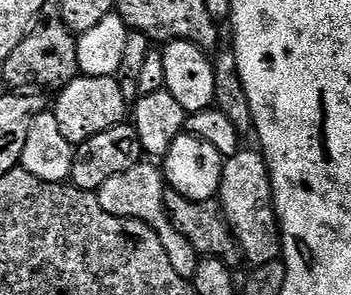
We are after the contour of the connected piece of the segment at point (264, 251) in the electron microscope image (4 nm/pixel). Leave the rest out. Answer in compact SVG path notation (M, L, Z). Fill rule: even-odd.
M258 150L239 151L223 164L223 180L218 198L223 199L222 214L231 225L242 254L252 259L252 264L273 263L281 255L281 227L273 206L271 169ZM256 151L256 152L255 152Z

